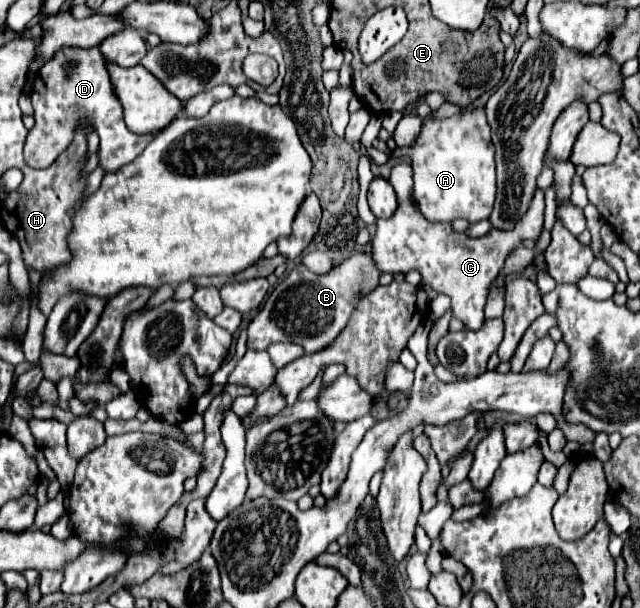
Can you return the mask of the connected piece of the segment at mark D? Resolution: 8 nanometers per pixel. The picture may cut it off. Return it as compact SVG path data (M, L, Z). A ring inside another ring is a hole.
M60 49L60 53L56 53L56 57L52 57L52 61L48 61L48 65L44 65L44 69L38 73L38 83L32 93L32 107L36 123L28 131L32 133L28 137L34 137L38 133L42 135L46 129L74 129L78 115L80 119L92 119L100 135L98 165L104 169L104 173L116 173L126 163L134 161L152 141L152 135L136 135L124 125L124 109L116 99L106 61L98 49ZM68 61L74 63L74 69L70 73L64 71L64 65Z

